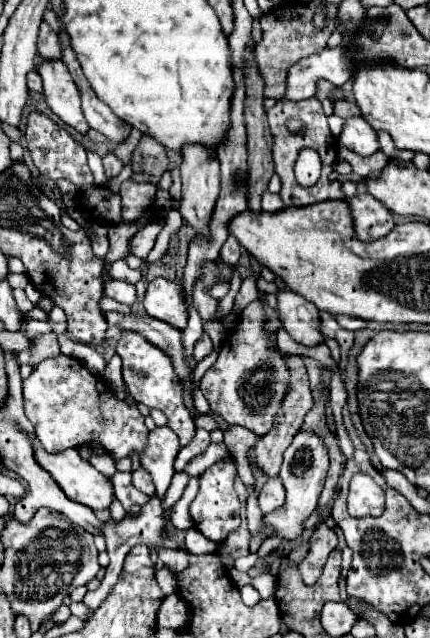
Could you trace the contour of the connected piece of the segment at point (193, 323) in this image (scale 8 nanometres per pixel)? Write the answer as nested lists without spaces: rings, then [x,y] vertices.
[[[190,308],[190,318],[188,318],[188,328],[184,330],[184,346],[188,348],[188,352],[192,352],[194,342],[202,336],[202,318],[198,314],[196,308]]]

